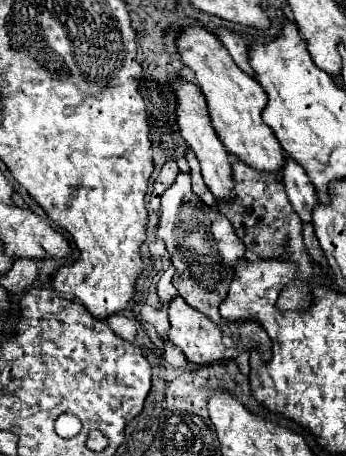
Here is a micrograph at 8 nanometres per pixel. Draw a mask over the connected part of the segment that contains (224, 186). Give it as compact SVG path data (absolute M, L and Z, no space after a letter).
M179 81L179 129L183 139L189 143L189 147L193 149L195 157L199 159L201 165L201 173L205 179L205 185L209 187L209 191L215 195L217 201L229 201L235 197L235 189L233 189L233 169L231 169L231 157L227 155L227 149L223 147L223 143L219 141L209 113L207 113L207 101L203 97L203 93L191 83L191 81Z

